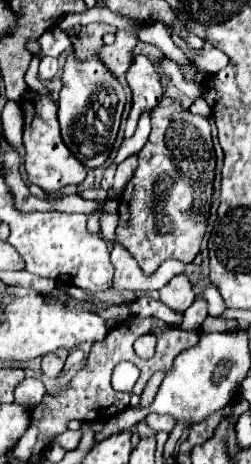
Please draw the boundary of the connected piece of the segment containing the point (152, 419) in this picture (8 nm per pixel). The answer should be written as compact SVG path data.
M150 412L144 420L146 420L148 428L152 428L154 432L160 432L160 430L170 432L174 428L174 424L176 424L176 422L172 422L172 418L168 418L164 414L156 414L156 412Z

